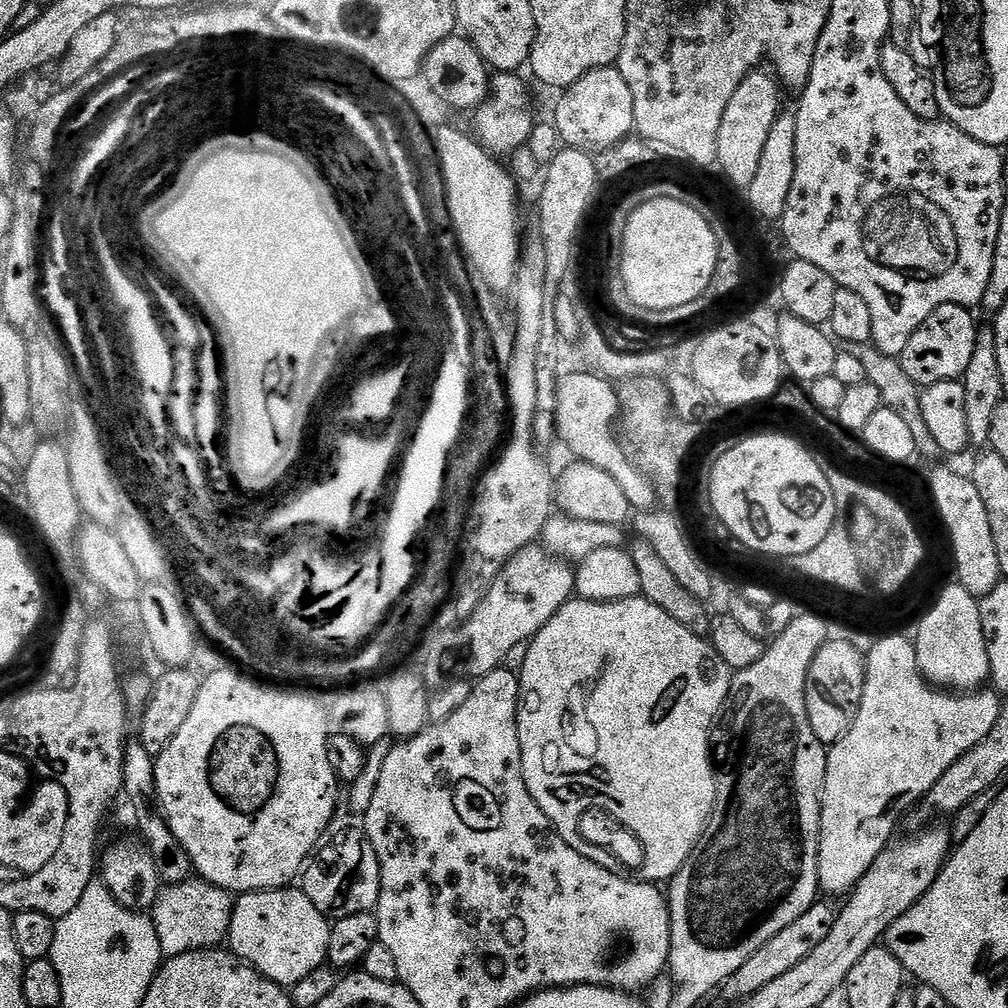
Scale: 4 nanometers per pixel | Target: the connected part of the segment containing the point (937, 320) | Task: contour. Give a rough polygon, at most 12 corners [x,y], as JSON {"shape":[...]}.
{"shape":[[938,306],[898,359],[915,384],[963,377],[978,323]]}

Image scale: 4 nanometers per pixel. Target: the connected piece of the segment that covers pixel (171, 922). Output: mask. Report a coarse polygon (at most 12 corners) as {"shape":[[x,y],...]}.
{"shape":[[199,878],[150,910],[161,955],[223,945],[231,893]]}

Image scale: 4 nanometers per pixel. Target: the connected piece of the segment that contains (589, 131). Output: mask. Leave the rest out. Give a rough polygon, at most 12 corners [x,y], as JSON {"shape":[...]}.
{"shape":[[619,67],[563,89],[563,147],[597,154],[633,135],[634,94]]}

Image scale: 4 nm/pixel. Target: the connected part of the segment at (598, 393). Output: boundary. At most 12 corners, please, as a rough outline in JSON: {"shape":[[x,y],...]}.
{"shape":[[595,371],[557,386],[556,434],[632,510],[656,488],[622,443],[620,392]]}

